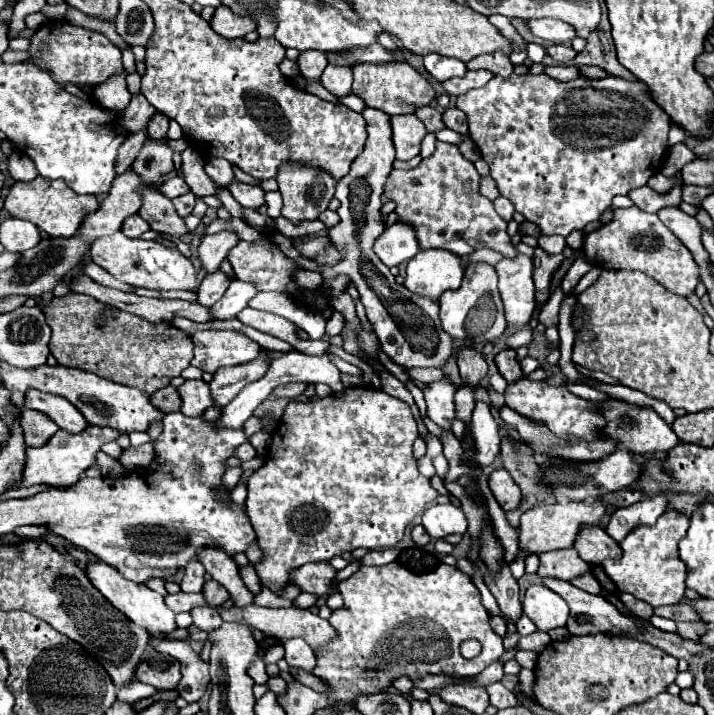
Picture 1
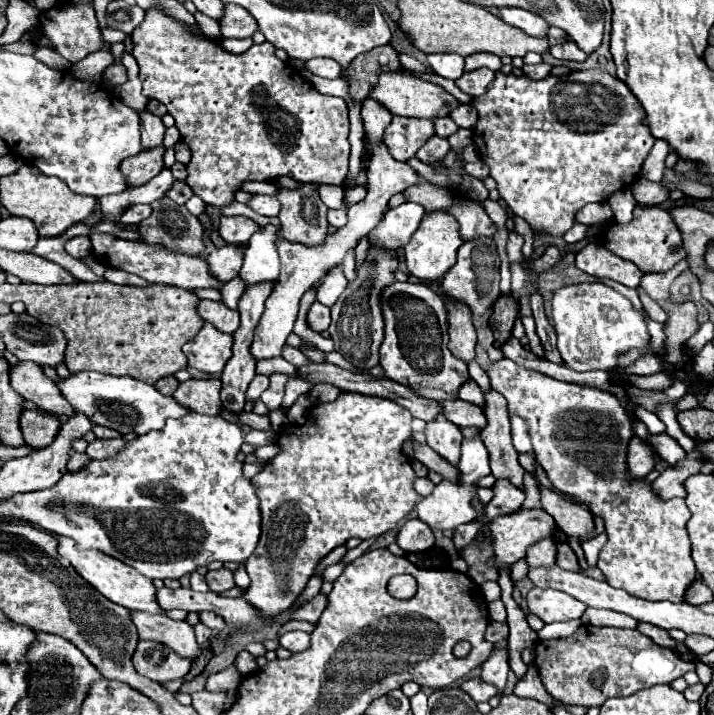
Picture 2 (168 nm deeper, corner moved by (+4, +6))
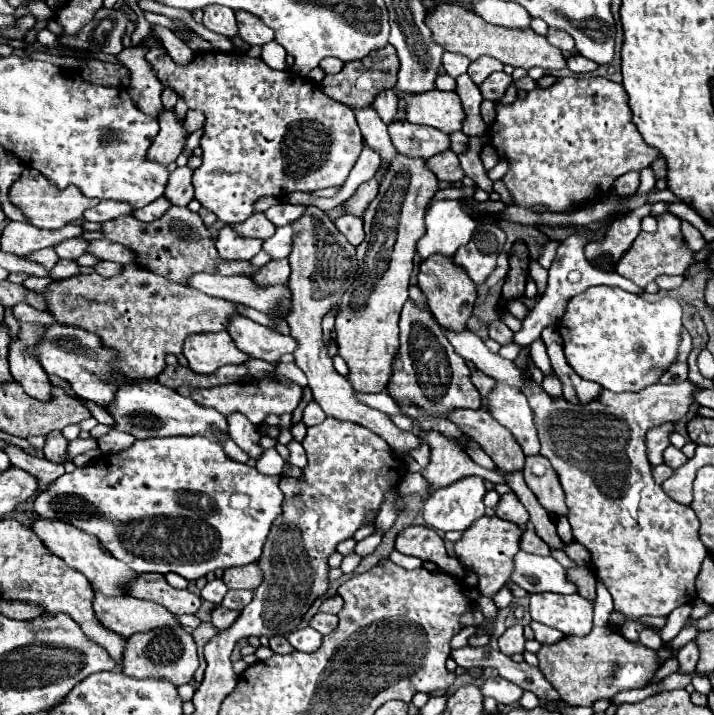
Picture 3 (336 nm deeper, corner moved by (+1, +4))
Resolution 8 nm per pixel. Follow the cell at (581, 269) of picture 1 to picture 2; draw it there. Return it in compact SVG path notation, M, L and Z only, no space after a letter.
M587 243L577 255L575 265L599 279L613 279L617 283L623 283L627 287L637 287L641 277L645 275L641 269L637 269L633 263L623 261L621 257L613 255L605 245L601 243Z

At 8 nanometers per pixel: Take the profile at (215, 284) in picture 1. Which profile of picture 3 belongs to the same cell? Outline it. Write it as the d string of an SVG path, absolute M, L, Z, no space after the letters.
M226 225L218 239L216 239L216 249L218 249L218 255L222 259L228 259L228 261L250 261L260 249L262 249L262 241L260 239L246 239L246 237L240 237L232 231L230 225Z

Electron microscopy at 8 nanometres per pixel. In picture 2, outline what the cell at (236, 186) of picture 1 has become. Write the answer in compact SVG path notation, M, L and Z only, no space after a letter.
M255 195L251 201L249 201L249 207L259 213L259 215L265 215L265 217L277 217L279 211L281 211L281 203L275 199L275 197L267 197L267 195Z

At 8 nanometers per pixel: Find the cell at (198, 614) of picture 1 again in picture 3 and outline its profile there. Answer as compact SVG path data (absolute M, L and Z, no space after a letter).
M220 605L218 609L212 611L212 625L222 631L222 629L228 629L236 621L236 617L238 617L238 611L230 611Z

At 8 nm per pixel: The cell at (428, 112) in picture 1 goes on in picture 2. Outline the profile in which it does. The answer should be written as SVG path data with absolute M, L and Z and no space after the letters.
M439 117L437 121L435 121L435 129L437 129L437 135L439 137L443 137L443 139L447 139L447 137L451 137L453 133L457 133L457 123L451 119L451 117Z

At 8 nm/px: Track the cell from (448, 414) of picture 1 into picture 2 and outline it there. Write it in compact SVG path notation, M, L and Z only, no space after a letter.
M437 417L437 421L427 423L423 433L425 433L427 445L435 453L439 453L451 465L457 465L459 455L461 455L461 441L463 441L461 429L457 429L457 425L449 425L445 417Z

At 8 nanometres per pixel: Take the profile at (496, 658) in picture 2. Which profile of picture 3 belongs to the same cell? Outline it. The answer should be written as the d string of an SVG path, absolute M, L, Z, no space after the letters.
M514 625L510 629L506 629L506 633L498 639L498 645L500 645L500 651L504 655L514 655L514 653L524 653L524 633L522 633L522 625Z

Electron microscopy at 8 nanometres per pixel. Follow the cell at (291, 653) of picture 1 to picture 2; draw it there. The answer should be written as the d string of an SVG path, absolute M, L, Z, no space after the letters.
M289 631L289 633L285 633L285 635L279 637L279 643L285 649L289 649L291 653L299 653L299 651L309 649L311 637L309 637L309 633L303 633L303 631Z

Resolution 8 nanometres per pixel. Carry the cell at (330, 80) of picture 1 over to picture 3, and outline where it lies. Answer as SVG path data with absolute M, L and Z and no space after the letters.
M328 57L328 59L322 59L320 61L320 69L326 73L326 75L334 75L334 73L340 73L344 67L344 61L336 59L336 57Z

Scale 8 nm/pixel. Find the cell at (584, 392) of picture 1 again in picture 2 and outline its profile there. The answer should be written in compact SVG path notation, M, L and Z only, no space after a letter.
M641 407L637 409L637 415L639 415L639 419L643 419L643 423L647 425L647 431L649 431L651 435L665 433L665 425L661 423L661 419L659 419L657 415L653 415L653 413L645 413L645 415L641 417Z

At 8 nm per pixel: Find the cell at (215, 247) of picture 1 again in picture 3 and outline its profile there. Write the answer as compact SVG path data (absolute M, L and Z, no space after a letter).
M252 213L244 223L234 223L232 229L238 235L258 237L258 239L268 239L276 231L276 227L264 217L264 213Z

